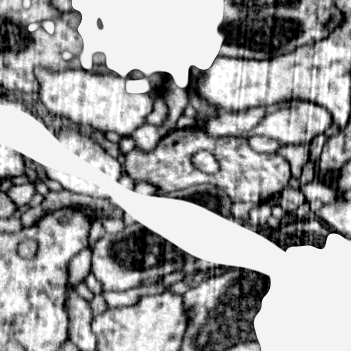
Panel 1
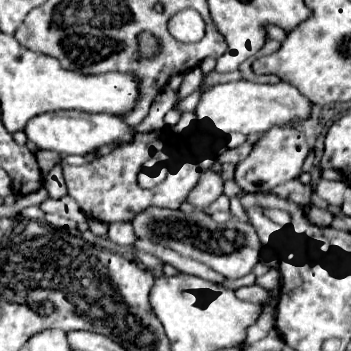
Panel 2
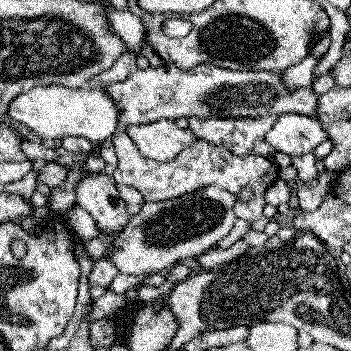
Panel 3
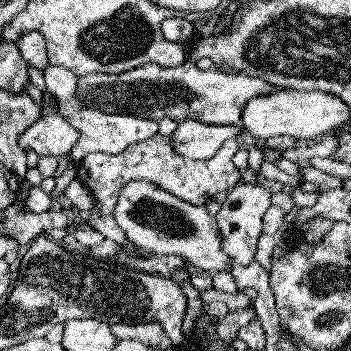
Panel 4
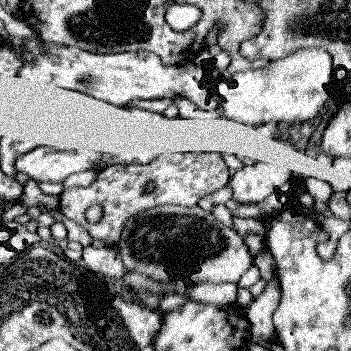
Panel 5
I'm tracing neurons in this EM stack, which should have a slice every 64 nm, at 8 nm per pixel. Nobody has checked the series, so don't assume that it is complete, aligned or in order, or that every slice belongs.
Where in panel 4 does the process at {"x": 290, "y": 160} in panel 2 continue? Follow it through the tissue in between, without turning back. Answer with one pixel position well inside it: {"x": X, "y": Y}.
{"x": 241, "y": 221}

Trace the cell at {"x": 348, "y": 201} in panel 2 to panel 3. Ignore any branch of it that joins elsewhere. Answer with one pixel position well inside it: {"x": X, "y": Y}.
{"x": 25, "y": 187}

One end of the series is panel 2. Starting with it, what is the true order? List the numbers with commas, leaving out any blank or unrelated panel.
2, 1, 5, 3, 4

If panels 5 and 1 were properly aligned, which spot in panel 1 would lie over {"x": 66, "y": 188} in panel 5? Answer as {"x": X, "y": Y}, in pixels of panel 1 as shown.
{"x": 282, "y": 153}

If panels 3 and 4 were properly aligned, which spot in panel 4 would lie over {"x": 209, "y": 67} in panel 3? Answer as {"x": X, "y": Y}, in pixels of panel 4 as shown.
{"x": 141, "y": 67}

